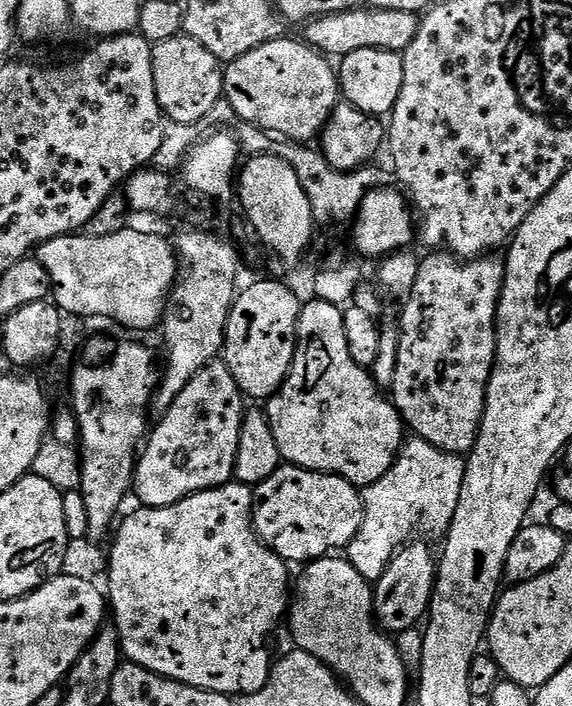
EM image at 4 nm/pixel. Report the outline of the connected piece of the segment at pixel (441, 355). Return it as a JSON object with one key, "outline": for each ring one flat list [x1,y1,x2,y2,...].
{"outline":[[436,250,428,257,420,260,418,278,414,282,411,292,403,301,404,313,398,317,400,325,400,341,398,342,398,362,394,366,394,382,390,389,390,399,400,412,400,418,409,429,412,428,419,439,430,442,438,446,438,450,443,452,455,452,457,454,467,454,472,451,476,434,480,431,480,423,484,417,484,403,488,393,488,379,492,373,492,367,496,361,496,306,500,302,500,291,504,285,504,265,503,259,499,260,499,255,489,254,467,262,443,251]]}

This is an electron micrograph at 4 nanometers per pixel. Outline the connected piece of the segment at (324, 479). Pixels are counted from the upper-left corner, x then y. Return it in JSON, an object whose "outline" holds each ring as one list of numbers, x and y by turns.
{"outline":[[281,466,270,478,255,485,252,493,252,529,269,550,286,562,321,560,326,554,347,549,358,534,363,517,361,489,329,472]]}

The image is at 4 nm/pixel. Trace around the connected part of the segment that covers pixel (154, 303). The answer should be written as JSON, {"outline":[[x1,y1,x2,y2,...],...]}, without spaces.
{"outline":[[135,226,109,236,73,234,44,241,35,249,34,258,48,275,50,296,61,313,72,316,109,316,128,328,152,328,161,323,164,305,178,279,176,249,152,232,139,232]]}

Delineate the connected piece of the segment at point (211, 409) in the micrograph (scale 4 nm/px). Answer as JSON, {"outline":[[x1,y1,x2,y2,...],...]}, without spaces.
{"outline":[[217,358,198,370,198,374,190,378,186,390,182,390,182,394,174,398,174,406,170,406,170,410,166,410,166,414,159,417,147,433,146,443,136,461,136,472,132,476,132,492,140,499,139,503,145,508,174,506,182,502,182,498,190,498,199,492,220,488,229,483,236,471,238,442,245,411,246,397,234,382,223,359]]}

